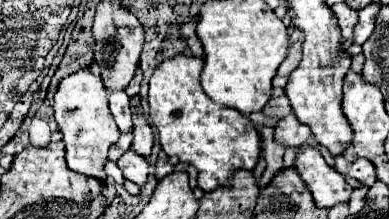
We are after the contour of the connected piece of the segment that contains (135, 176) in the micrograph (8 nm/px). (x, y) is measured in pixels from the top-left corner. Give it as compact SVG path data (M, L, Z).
M128 150L126 154L122 154L122 158L118 160L118 166L120 170L124 172L124 178L138 184L138 186L144 186L146 184L146 178L148 178L148 172L150 172L150 166L148 166L148 160L144 160L142 156L136 156L132 150Z

